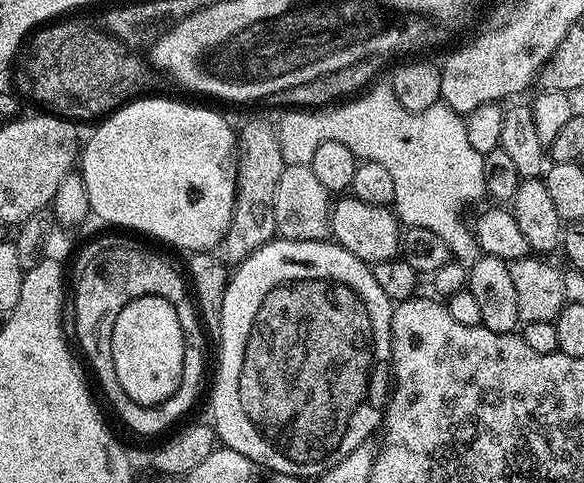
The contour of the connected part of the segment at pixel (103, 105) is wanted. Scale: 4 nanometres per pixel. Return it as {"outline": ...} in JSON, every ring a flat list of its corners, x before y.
{"outline":[[51,22,40,26,31,33,29,47,23,60,23,72,27,81,23,88,31,92,31,100,40,104,40,109,56,116,62,116,72,122,79,120,95,120,106,118,117,108,122,108,132,98,142,97,156,91,157,73,146,59,143,60,130,47,123,44,117,37,104,31,102,27,90,28,87,24,63,24,67,22]]}

